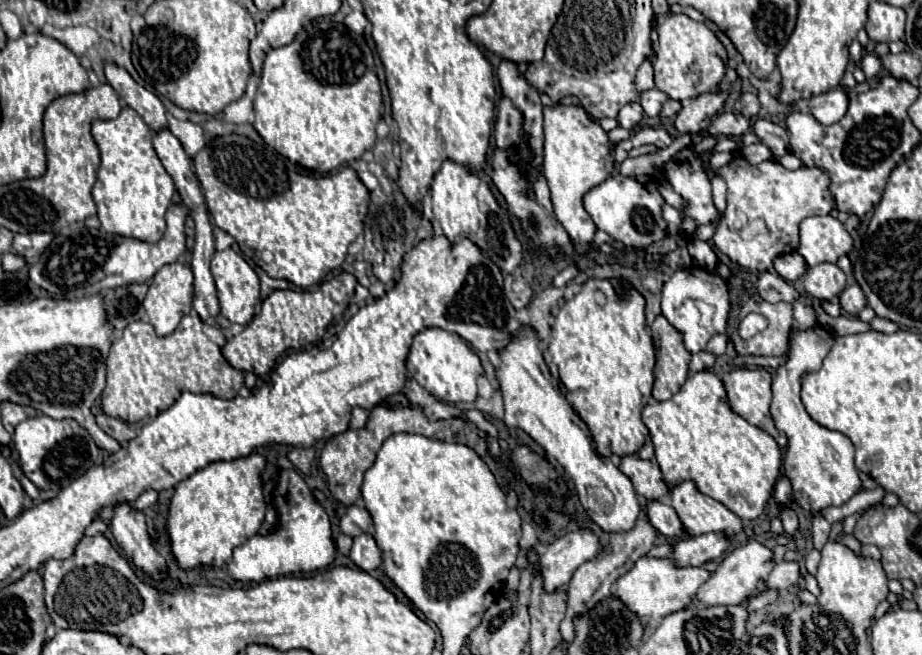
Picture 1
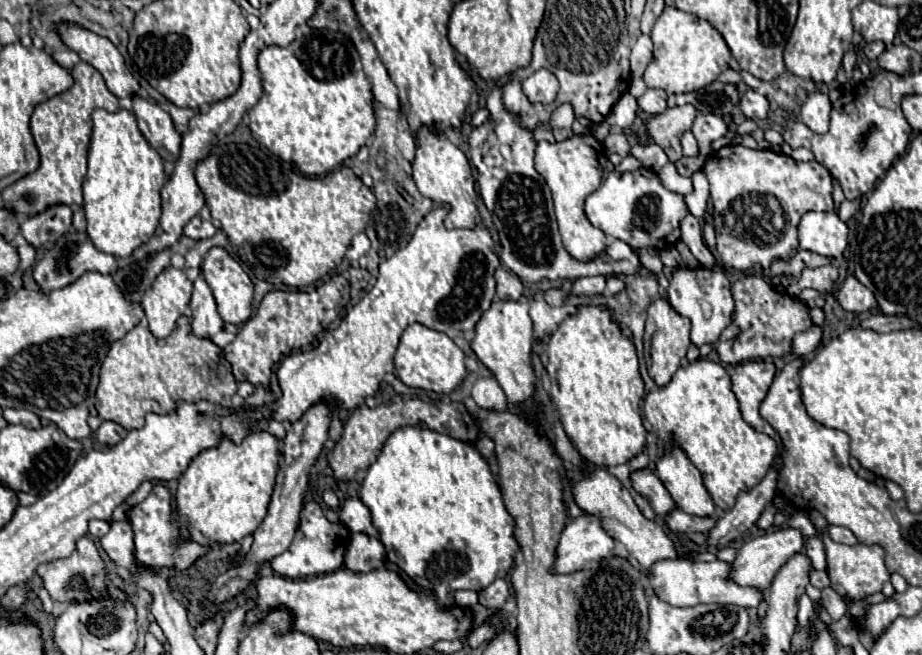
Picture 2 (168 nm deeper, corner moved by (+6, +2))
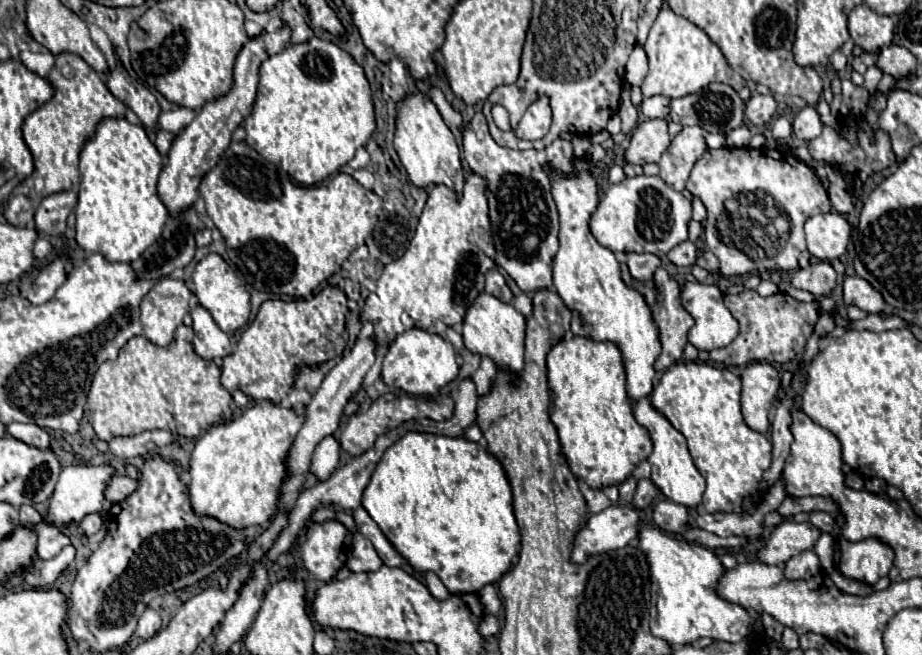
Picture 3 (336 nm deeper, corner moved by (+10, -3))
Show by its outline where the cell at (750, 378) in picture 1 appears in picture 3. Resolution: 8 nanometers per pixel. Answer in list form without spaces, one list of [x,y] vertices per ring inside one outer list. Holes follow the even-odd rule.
[[[751,363],[741,373],[741,413],[745,423],[759,433],[769,429],[769,409],[779,391],[779,373],[769,363]]]

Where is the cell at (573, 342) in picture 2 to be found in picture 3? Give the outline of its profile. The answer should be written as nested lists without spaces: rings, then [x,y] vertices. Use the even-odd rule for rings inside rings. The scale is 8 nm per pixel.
[[[589,337],[561,339],[547,355],[547,379],[551,389],[551,421],[559,433],[567,465],[575,477],[581,477],[593,489],[601,489],[627,479],[633,467],[651,455],[651,437],[633,417],[633,403],[627,395],[625,367],[621,351],[615,343],[599,343]]]

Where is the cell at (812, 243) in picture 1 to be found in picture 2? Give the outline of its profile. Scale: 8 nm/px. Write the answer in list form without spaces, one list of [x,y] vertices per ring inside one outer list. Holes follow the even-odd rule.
[[[807,212],[799,224],[801,250],[811,250],[827,258],[843,256],[847,234],[849,228],[837,212]]]

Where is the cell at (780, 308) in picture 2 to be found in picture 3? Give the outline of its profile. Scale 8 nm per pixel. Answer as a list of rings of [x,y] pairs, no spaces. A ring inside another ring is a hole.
[[[743,291],[735,295],[725,295],[725,305],[731,315],[739,321],[739,335],[733,343],[713,349],[711,361],[719,365],[747,365],[751,361],[767,363],[789,363],[795,355],[803,353],[807,339],[811,337],[819,311],[815,303],[801,303],[787,293],[777,293],[771,297],[761,297],[757,291]]]

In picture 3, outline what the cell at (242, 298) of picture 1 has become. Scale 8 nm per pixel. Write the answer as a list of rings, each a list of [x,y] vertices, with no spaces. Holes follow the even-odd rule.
[[[209,253],[207,257],[203,257],[195,271],[193,271],[193,283],[195,283],[195,295],[199,299],[199,303],[213,315],[215,323],[223,329],[223,331],[235,331],[241,329],[247,321],[249,321],[249,313],[251,313],[251,305],[249,305],[249,293],[243,285],[243,281],[235,275],[235,271],[223,261],[221,255],[217,253]]]

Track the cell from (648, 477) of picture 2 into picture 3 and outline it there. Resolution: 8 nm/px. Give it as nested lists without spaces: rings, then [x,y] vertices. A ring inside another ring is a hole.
[[[657,501],[653,507],[653,521],[667,533],[679,533],[687,525],[687,509],[673,501]]]

